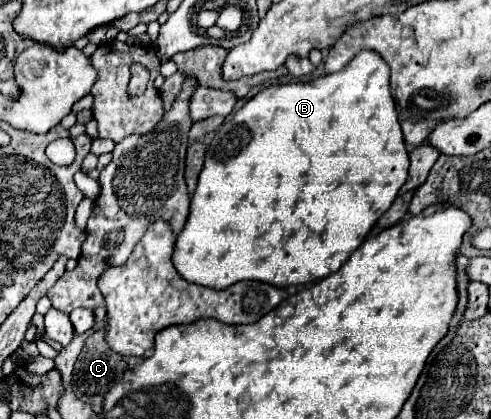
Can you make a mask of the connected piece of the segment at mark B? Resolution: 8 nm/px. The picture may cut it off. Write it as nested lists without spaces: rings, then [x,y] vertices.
[[[362,50],[358,52],[342,70],[318,76],[310,82],[288,82],[274,84],[260,90],[254,98],[250,98],[238,112],[234,112],[232,120],[226,120],[214,140],[206,150],[206,162],[198,178],[198,188],[192,194],[190,216],[184,230],[178,234],[174,264],[176,270],[194,284],[204,284],[210,288],[228,288],[236,280],[260,280],[268,284],[276,284],[278,288],[288,288],[296,284],[312,284],[322,280],[342,268],[342,264],[350,258],[350,254],[364,242],[372,226],[378,218],[392,206],[400,188],[408,178],[410,156],[404,144],[402,128],[398,122],[396,102],[390,92],[390,68],[386,60],[378,52]]]

